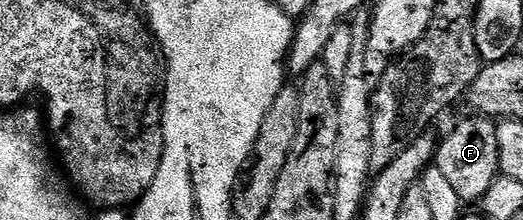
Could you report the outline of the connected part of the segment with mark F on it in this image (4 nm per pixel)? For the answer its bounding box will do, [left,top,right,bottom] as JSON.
[435,115,501,203]

